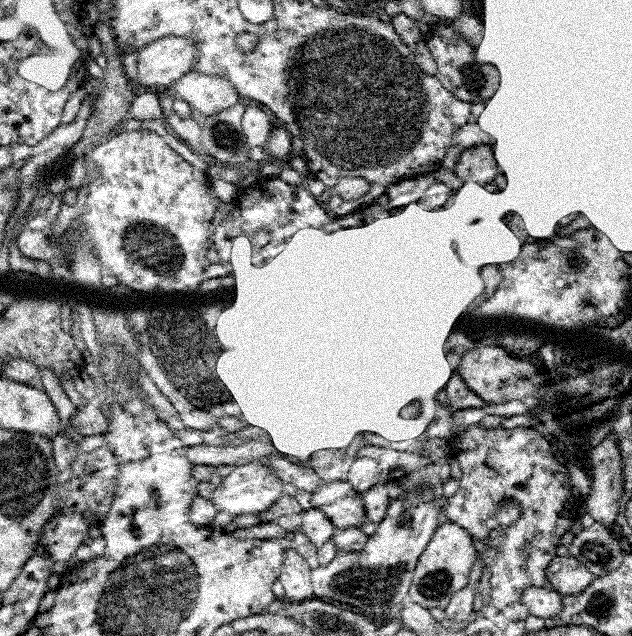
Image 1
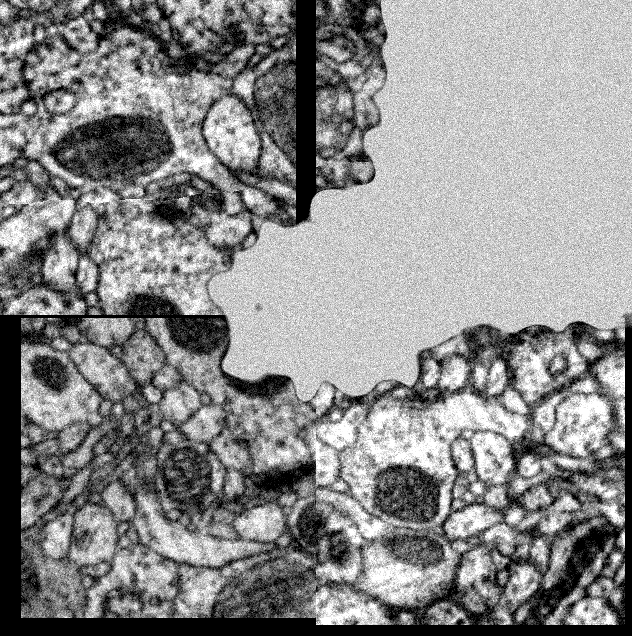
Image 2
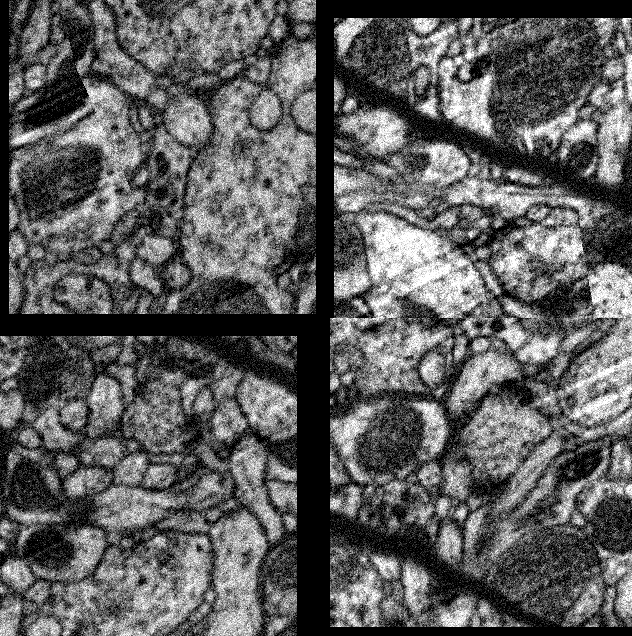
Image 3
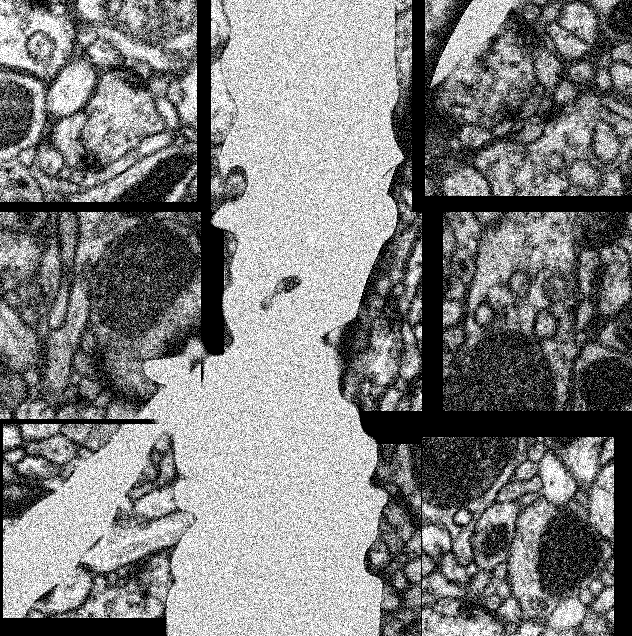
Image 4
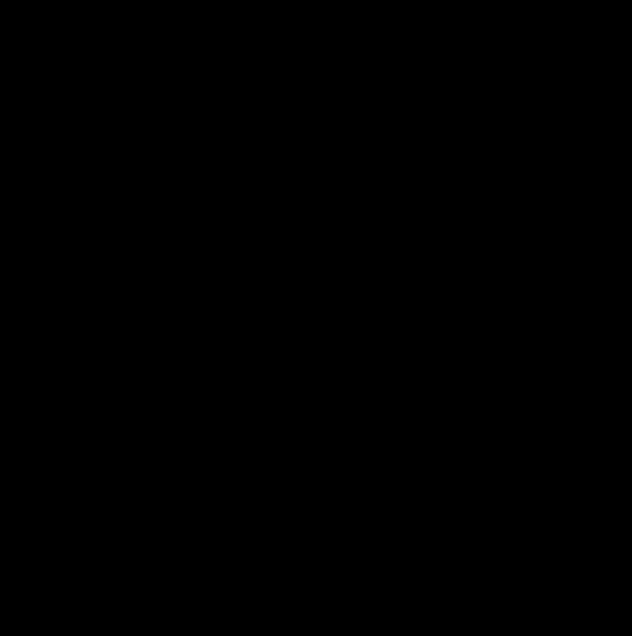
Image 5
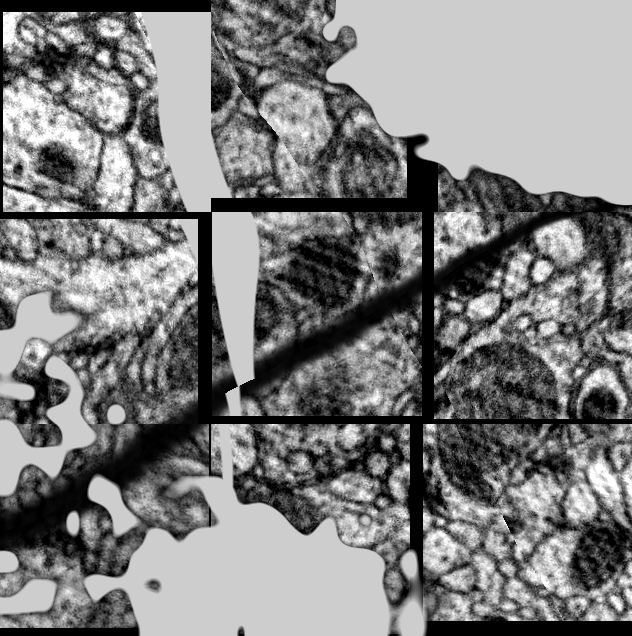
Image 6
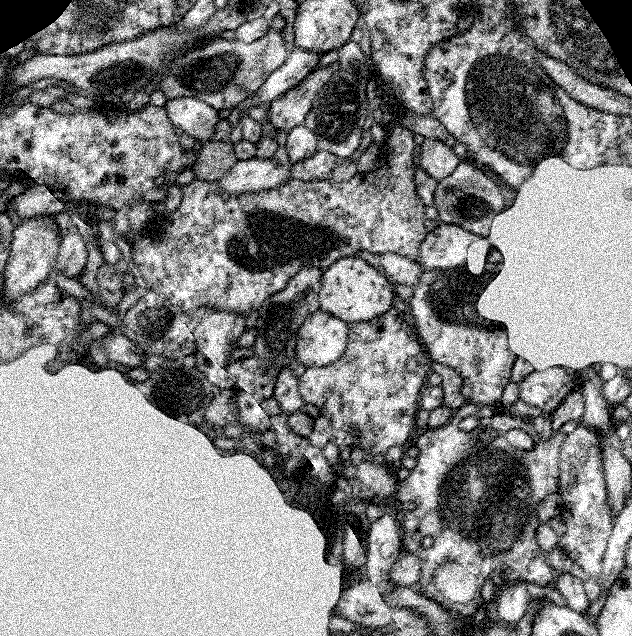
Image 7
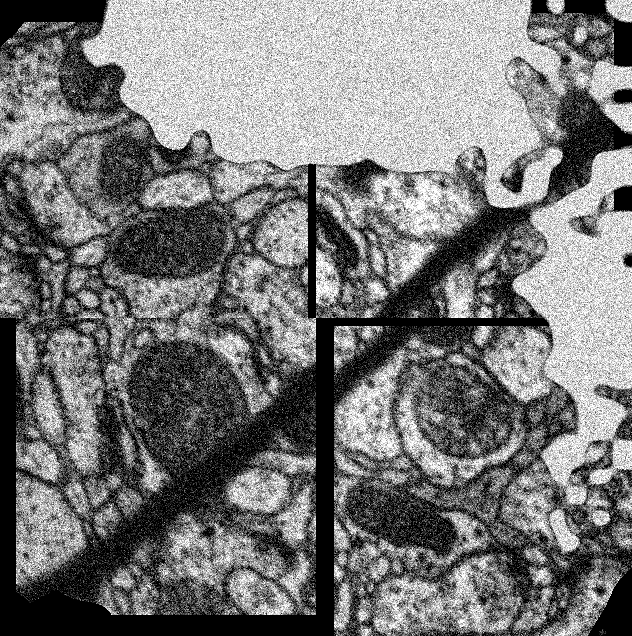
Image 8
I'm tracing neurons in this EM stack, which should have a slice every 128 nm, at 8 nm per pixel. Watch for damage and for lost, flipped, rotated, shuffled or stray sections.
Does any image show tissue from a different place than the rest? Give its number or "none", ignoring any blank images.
none

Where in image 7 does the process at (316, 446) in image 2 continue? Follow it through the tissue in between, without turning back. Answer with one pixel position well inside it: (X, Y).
(445, 246)

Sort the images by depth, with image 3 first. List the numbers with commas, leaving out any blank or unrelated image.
3, 4, 1, 6, 8, 7, 2

